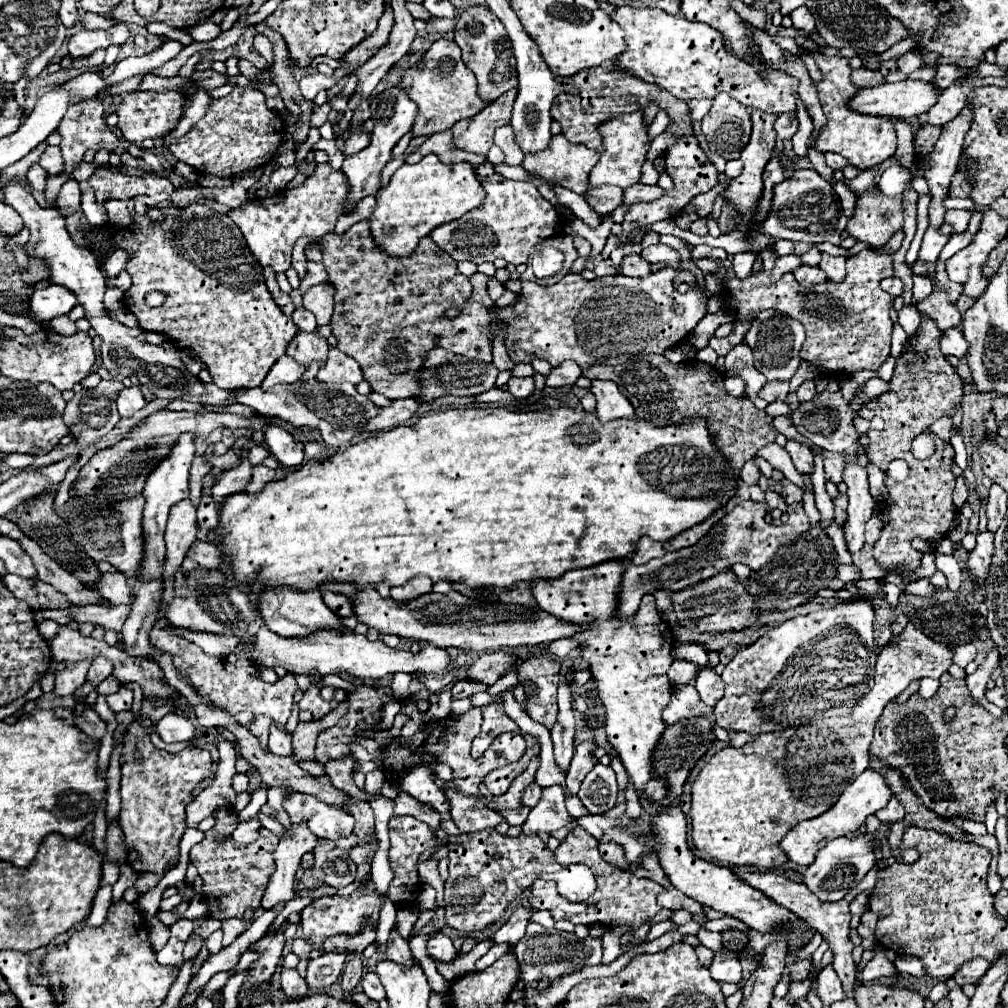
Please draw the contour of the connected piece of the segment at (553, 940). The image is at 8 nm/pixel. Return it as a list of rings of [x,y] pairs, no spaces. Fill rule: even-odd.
[[[534,922],[528,924],[526,936],[514,946],[514,954],[516,954],[516,960],[520,964],[520,970],[524,974],[526,984],[532,984],[532,982],[536,982],[540,978],[548,978],[550,982],[554,982],[564,972],[580,970],[580,968],[592,966],[592,964],[602,964],[600,938],[588,936],[586,940],[580,940],[576,934],[546,930],[540,924],[534,924]]]

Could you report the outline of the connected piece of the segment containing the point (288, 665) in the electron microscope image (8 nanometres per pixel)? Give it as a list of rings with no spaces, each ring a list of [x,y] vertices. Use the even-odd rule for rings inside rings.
[[[262,626],[254,638],[252,658],[262,666],[282,666],[290,674],[312,674],[320,672],[328,674],[352,674],[356,678],[382,678],[394,672],[408,674],[444,674],[450,666],[450,656],[446,650],[436,646],[424,646],[420,654],[412,654],[406,650],[396,650],[386,646],[382,640],[370,642],[366,636],[356,634],[354,630],[316,630],[312,636],[302,638],[282,638]]]

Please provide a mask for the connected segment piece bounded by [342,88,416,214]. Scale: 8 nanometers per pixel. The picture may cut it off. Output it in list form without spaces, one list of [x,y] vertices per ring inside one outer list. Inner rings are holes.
[[[388,88],[384,90],[382,94],[374,96],[370,100],[370,108],[372,108],[372,116],[374,116],[374,130],[370,134],[370,146],[352,154],[352,156],[346,156],[344,164],[342,164],[342,172],[348,180],[348,198],[344,202],[344,212],[354,212],[358,202],[366,196],[374,196],[380,188],[380,174],[382,174],[382,168],[386,166],[386,162],[390,160],[390,154],[392,154],[392,148],[398,144],[398,140],[412,130],[412,124],[414,124],[414,116],[416,116],[416,104],[406,96],[404,90],[400,88]]]

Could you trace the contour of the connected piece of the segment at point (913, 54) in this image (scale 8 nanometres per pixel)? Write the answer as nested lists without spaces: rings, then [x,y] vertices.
[[[910,50],[904,55],[900,56],[897,60],[897,66],[899,71],[908,75],[920,68],[922,59],[920,54],[916,50]]]

